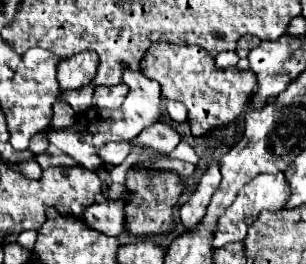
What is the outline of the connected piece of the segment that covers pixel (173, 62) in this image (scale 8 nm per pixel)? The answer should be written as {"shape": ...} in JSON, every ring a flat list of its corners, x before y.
{"shape":[[152,43,140,61,140,73,160,83,162,99,174,99,186,105,190,133,194,137,206,137,210,131,234,123,244,113,246,101,250,101,256,91,256,75,250,69,216,69,214,57,198,45]]}

